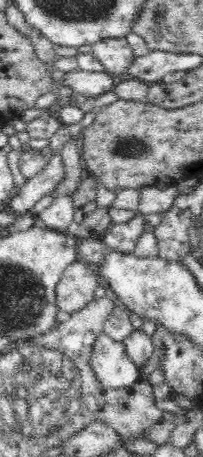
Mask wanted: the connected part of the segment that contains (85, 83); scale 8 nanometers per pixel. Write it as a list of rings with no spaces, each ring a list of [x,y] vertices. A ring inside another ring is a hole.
[[[77,69],[76,72],[65,73],[63,81],[64,85],[71,85],[75,92],[93,100],[102,93],[112,91],[113,87],[119,83],[119,79],[107,70],[90,72]]]

